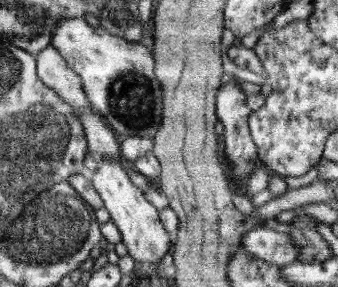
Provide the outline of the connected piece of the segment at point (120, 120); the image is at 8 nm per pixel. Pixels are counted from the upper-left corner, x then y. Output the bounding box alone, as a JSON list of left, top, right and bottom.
[50,17,163,140]

